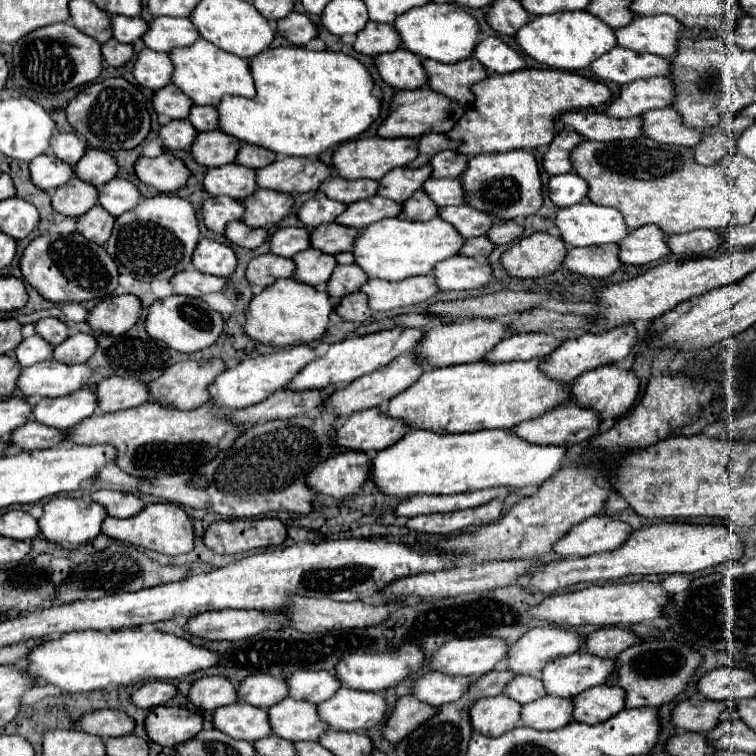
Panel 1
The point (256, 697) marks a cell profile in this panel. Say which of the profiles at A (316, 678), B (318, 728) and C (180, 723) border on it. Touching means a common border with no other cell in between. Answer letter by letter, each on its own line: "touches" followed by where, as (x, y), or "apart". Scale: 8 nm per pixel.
A: touches (288, 687)
B: touches (277, 702)
C: apart

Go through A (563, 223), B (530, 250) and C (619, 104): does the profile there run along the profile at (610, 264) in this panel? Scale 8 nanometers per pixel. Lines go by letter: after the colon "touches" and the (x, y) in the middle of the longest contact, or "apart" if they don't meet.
A: touches (594, 244)
B: touches (565, 257)
C: apart

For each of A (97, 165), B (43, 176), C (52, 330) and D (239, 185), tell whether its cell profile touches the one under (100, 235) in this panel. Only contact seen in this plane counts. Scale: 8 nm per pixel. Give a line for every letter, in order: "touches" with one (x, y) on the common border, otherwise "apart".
A: apart
B: apart
C: apart
D: apart

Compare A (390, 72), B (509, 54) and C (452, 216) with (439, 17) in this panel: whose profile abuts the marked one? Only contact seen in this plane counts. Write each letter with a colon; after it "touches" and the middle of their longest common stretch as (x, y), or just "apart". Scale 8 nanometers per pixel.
A: touches (412, 52)
B: touches (475, 48)
C: apart

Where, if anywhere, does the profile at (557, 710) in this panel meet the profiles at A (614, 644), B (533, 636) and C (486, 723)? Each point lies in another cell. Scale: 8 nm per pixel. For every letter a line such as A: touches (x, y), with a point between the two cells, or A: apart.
A: apart
B: apart
C: touches (520, 714)

